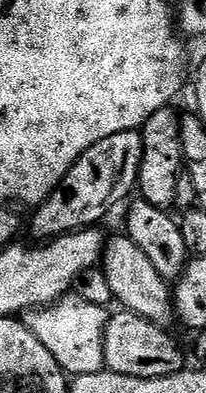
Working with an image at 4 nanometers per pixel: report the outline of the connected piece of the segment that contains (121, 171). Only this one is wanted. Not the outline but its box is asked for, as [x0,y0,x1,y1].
[33,130,143,241]

